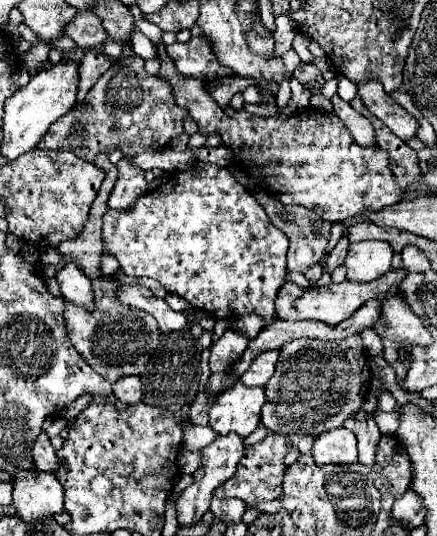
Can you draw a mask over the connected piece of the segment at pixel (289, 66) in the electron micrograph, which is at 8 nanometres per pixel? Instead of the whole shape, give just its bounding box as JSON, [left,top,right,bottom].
[281,50,301,82]

